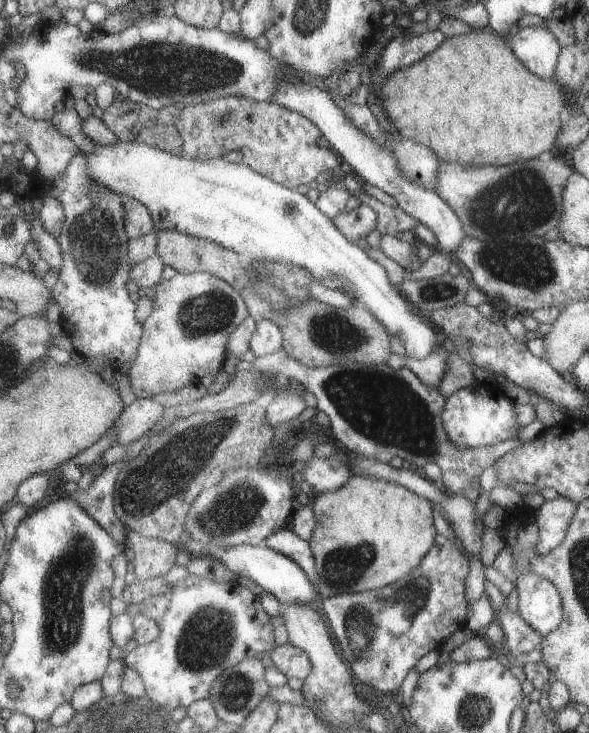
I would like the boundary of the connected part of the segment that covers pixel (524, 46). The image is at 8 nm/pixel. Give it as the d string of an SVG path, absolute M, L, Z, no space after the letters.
M523 24L523 27L515 28L513 35L505 36L505 42L528 72L543 79L554 80L561 49L549 30Z

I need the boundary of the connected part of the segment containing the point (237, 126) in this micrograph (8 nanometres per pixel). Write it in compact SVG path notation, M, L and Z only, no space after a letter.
M232 95L184 106L181 119L175 126L183 140L182 158L211 161L231 151L240 152L247 167L289 189L311 184L324 170L335 174L335 170L339 172L345 166L343 158L333 148L317 146L322 133L309 117L275 101Z

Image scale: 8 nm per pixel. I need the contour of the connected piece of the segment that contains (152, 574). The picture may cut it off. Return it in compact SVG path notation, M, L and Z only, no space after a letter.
M129 528L129 546L133 550L137 546L134 571L140 582L164 576L177 566L179 546L175 543L141 536Z

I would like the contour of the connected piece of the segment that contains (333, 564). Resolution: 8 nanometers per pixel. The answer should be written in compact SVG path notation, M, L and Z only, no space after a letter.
M353 475L342 488L313 495L311 504L317 527L310 544L316 559L316 586L321 600L344 593L379 590L398 582L422 564L435 539L433 510L429 501L390 481Z

